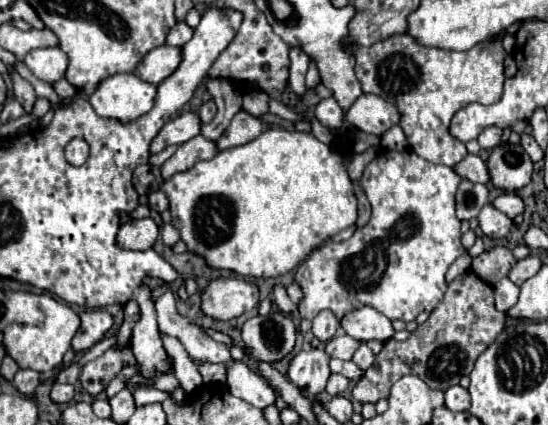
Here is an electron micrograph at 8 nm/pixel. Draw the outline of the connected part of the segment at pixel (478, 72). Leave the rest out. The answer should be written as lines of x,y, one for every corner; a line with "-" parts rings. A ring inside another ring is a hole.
394,34
356,50
356,78
364,94
382,96
400,110
400,128
412,152
434,164
456,166
468,156
468,150
464,142
450,136
450,122
460,108
472,102
494,104
502,98
504,56
502,44
494,40
482,42
466,52
448,52
420,46
410,34

